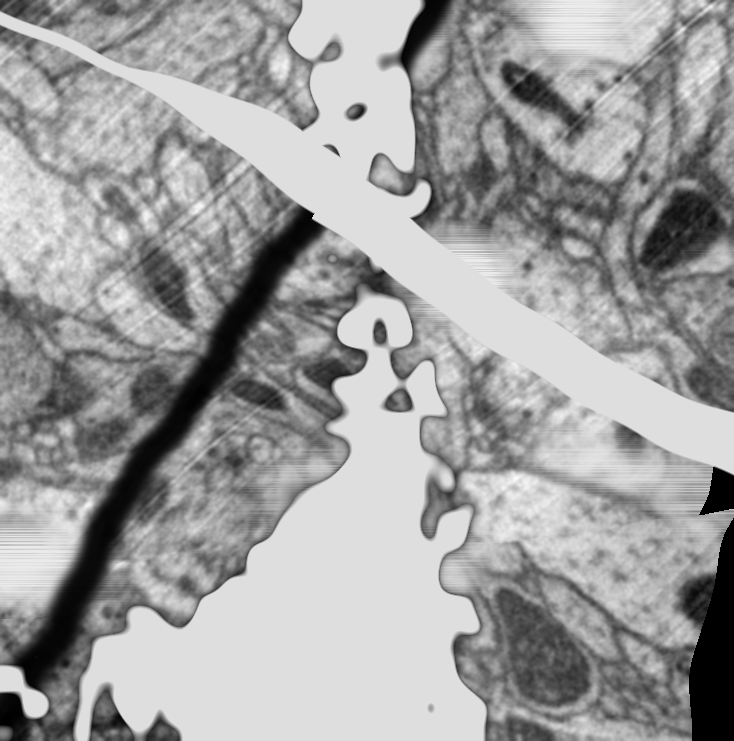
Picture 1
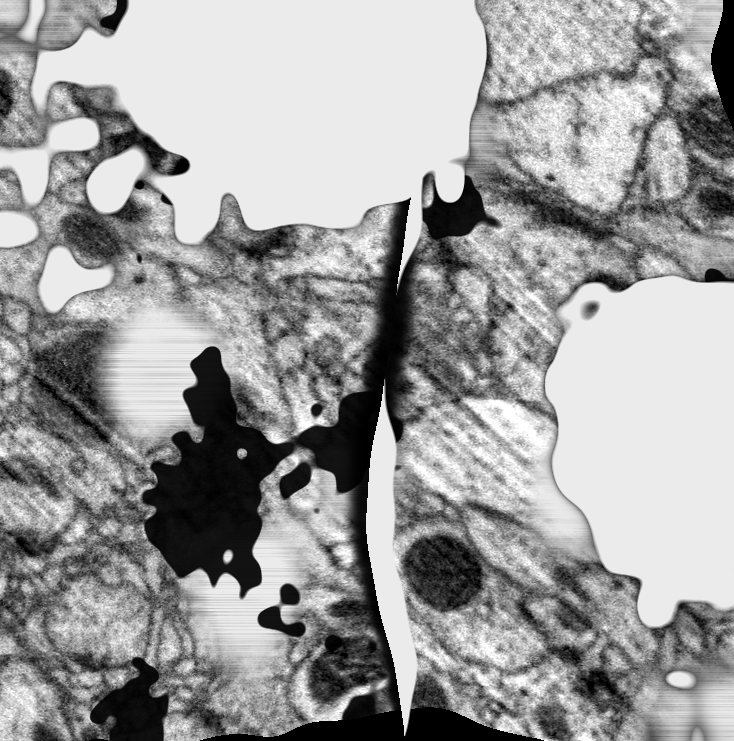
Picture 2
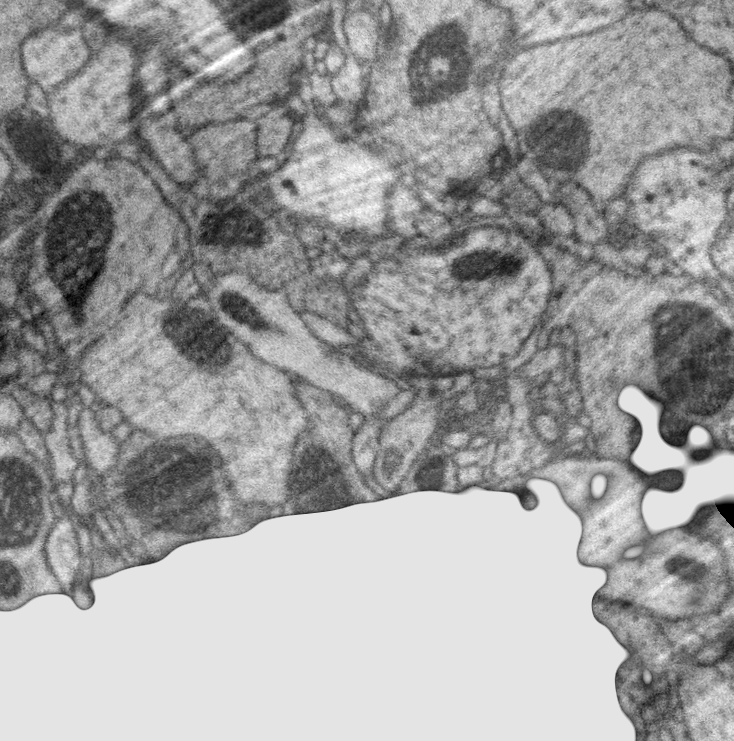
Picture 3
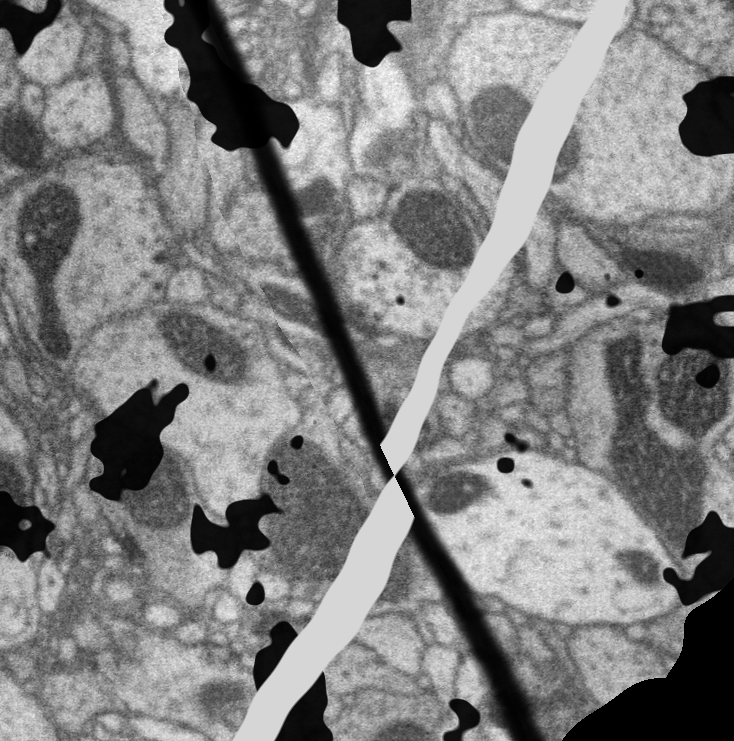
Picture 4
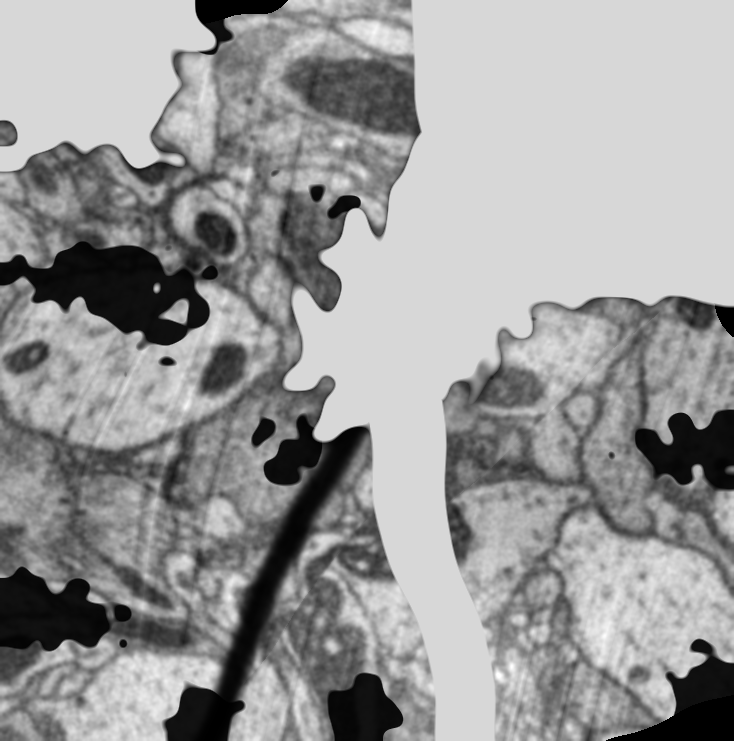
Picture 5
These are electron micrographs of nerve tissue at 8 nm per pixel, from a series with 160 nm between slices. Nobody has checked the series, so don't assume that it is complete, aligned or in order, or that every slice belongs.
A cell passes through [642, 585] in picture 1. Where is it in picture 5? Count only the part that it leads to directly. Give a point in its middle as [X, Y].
[127, 358]

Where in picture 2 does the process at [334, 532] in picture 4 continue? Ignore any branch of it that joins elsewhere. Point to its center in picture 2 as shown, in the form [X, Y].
[227, 339]

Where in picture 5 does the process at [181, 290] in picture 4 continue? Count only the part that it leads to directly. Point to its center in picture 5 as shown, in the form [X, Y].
[580, 410]

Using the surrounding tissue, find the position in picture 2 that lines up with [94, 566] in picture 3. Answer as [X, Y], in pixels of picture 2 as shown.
[7, 475]

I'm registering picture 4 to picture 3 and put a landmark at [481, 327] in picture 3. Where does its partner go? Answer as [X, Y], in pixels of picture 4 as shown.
[410, 292]

